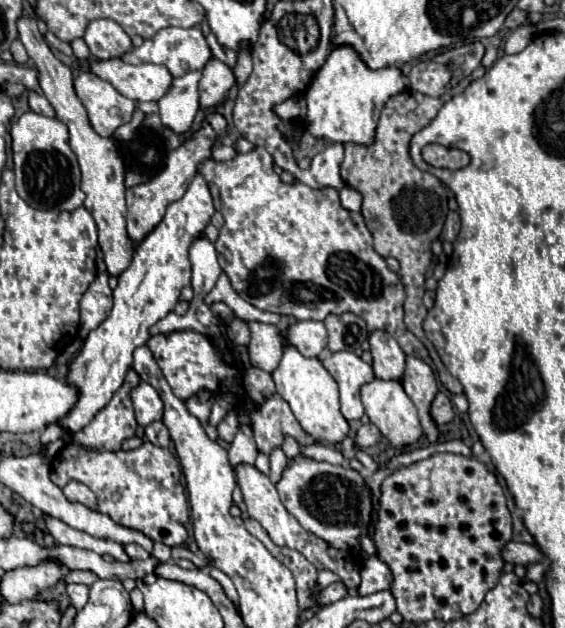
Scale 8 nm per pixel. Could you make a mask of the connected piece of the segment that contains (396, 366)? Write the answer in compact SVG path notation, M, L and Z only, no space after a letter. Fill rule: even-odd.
M372 332L368 340L374 374L384 380L400 380L404 372L406 354L398 346L398 342L392 336L388 336L388 332Z

